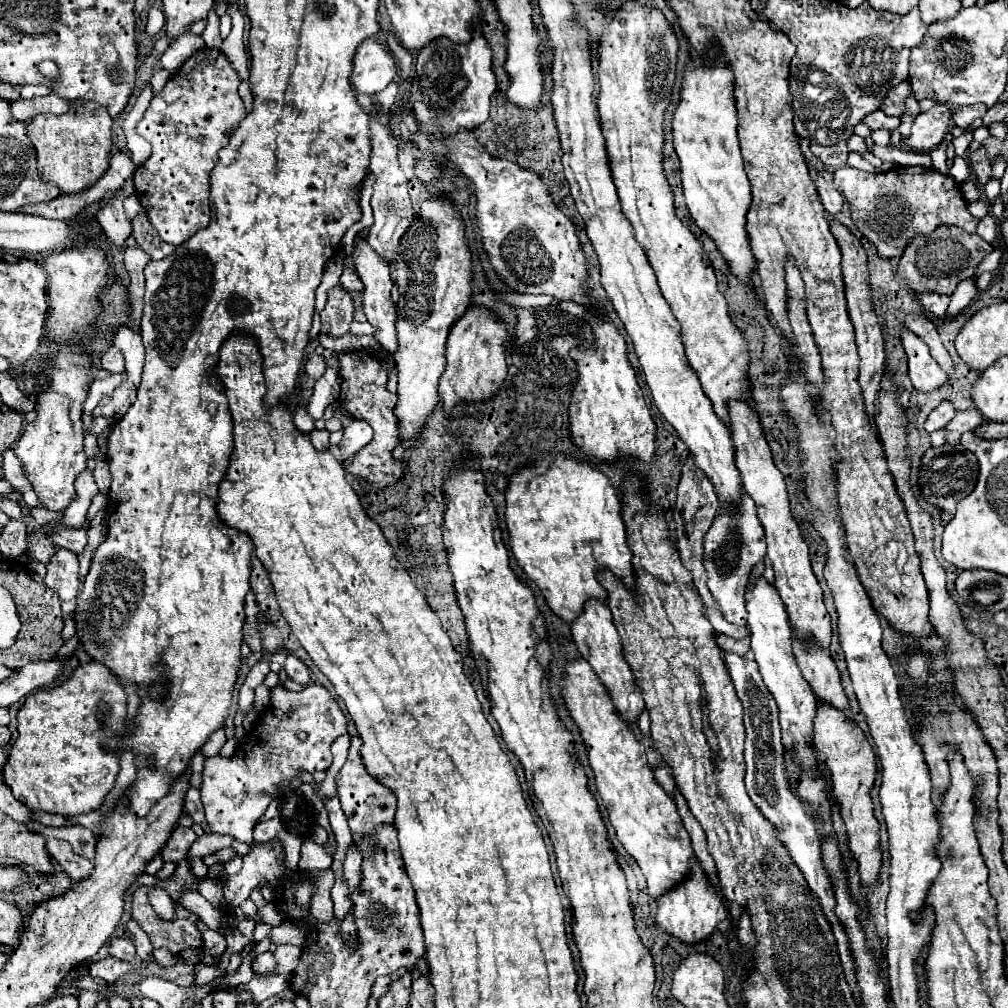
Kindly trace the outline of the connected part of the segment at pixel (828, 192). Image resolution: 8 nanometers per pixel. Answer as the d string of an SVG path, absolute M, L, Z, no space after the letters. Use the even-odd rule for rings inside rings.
M817 178L817 192L819 192L819 198L825 206L825 210L831 214L831 216L837 216L841 212L841 194L835 192L833 188L825 188L825 180L823 178Z

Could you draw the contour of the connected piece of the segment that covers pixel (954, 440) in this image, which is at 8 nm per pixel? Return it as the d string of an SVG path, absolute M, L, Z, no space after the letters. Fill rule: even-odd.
M969 408L965 412L957 412L955 418L949 422L949 426L945 426L949 444L959 444L959 438L961 438L963 432L975 430L983 422L985 422L985 418L981 418L981 412L975 410L975 408Z

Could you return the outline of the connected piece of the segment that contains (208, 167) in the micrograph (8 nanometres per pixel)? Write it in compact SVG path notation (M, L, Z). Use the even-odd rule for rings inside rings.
M199 48L191 58L185 60L185 66L173 74L163 90L151 98L149 108L145 110L143 120L137 126L137 132L147 138L153 146L151 158L137 168L133 180L135 190L141 200L141 206L147 210L147 216L157 230L163 242L179 246L181 242L189 240L197 230L209 226L209 176L217 162L217 154L229 142L229 134L237 128L237 122L247 116L243 100L237 94L239 74L233 70L227 56L217 48ZM187 64L195 66L195 72L187 68Z

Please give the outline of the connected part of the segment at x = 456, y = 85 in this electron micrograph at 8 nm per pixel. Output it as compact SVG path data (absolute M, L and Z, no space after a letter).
M473 28L473 38L469 44L455 44L449 38L437 38L437 42L429 42L429 44L431 46L421 48L417 54L417 60L415 60L417 74L413 78L413 88L411 88L413 116L419 122L419 132L411 140L415 142L415 148L419 150L417 176L421 180L431 180L437 174L435 160L427 158L425 154L445 154L445 144L443 144L445 136L457 132L459 128L473 130L479 124L483 124L489 118L489 98L497 88L497 80L491 70L491 48L479 28Z

